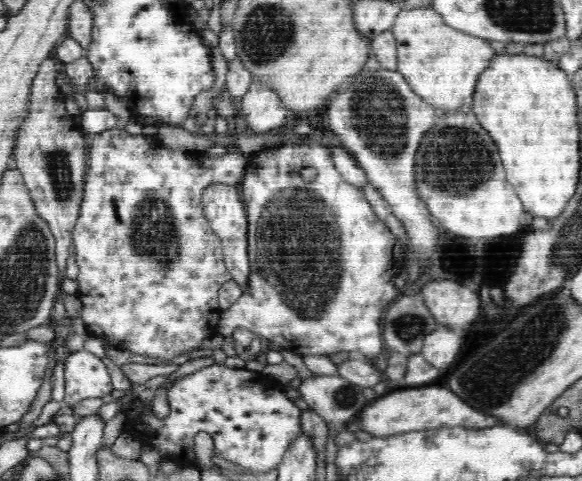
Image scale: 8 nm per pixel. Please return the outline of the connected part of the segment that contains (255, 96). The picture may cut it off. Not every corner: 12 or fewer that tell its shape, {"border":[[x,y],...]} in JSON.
{"border":[[251,81],[239,107],[255,133],[286,123],[285,104]]}

